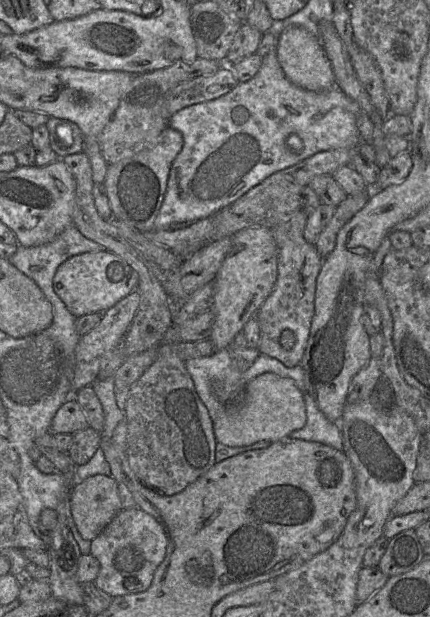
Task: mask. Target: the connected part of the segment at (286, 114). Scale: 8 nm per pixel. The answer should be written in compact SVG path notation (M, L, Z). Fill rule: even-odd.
M275 45L265 55L252 79L239 82L233 90L219 98L182 108L169 118L168 126L183 136L183 147L171 165L167 190L155 219L154 230L183 228L214 216L272 174L322 151L358 147L365 158L375 162L372 143L361 141L357 127L360 114L360 105L339 87L314 92L290 82L278 61Z

